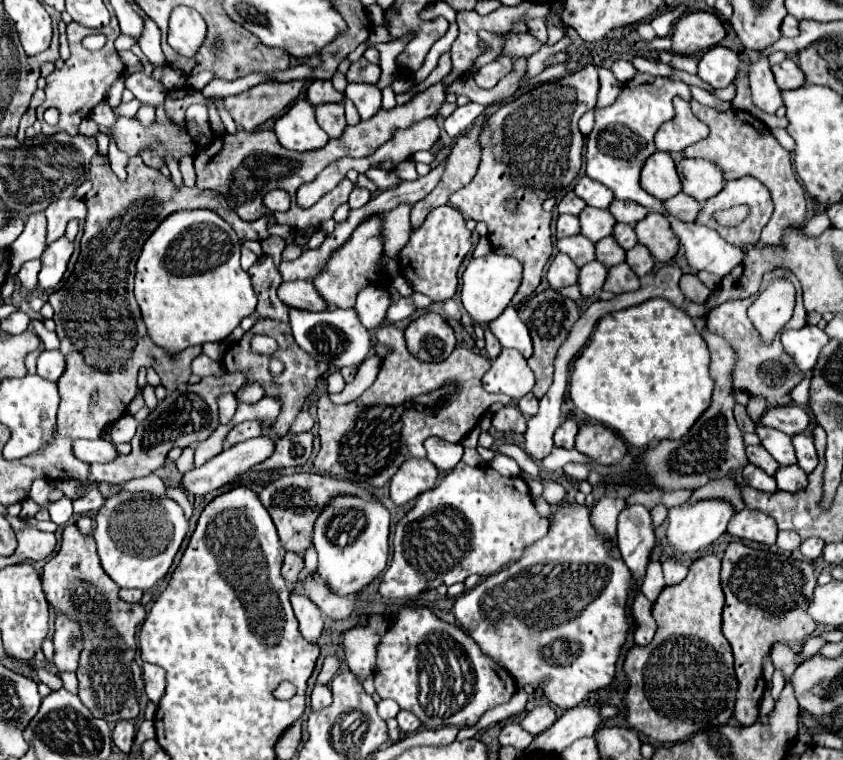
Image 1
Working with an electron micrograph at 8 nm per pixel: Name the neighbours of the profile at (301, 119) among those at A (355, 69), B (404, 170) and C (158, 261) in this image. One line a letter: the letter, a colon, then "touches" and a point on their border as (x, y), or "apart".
A: apart
B: apart
C: apart

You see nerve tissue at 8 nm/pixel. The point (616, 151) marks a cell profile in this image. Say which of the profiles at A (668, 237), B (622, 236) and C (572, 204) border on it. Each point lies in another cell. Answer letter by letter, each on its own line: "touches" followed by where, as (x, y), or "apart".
A: touches (657, 212)
B: apart
C: apart

